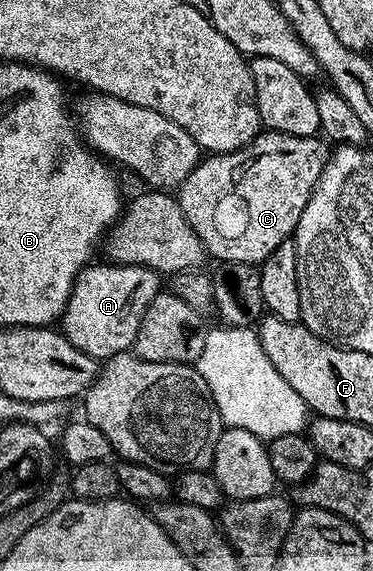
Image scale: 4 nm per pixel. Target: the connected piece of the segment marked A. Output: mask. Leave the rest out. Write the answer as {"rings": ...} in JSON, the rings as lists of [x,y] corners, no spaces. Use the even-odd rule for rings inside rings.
{"rings":[[[92,262],[76,275],[71,296],[61,316],[61,330],[64,337],[77,349],[81,349],[81,353],[89,353],[89,357],[93,357],[96,361],[109,360],[134,344],[137,329],[149,309],[149,301],[153,301],[153,297],[157,297],[161,290],[160,272],[137,265],[102,262]]]}

